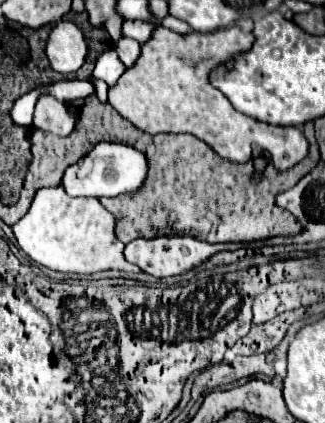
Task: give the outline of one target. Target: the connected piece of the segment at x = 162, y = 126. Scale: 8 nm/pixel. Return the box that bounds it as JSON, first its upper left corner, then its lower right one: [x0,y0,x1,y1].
[109,27,299,163]

